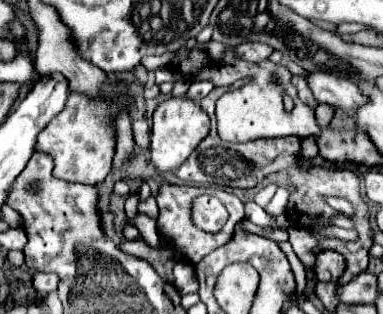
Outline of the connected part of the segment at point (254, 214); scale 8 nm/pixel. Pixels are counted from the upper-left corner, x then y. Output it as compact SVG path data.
M249 202L247 206L245 206L245 218L247 220L251 220L253 224L259 224L259 226L267 226L267 228L279 228L279 230L285 230L287 232L287 228L285 226L279 226L271 216L267 216L265 214L265 210L261 208L261 206L257 206L255 202Z

